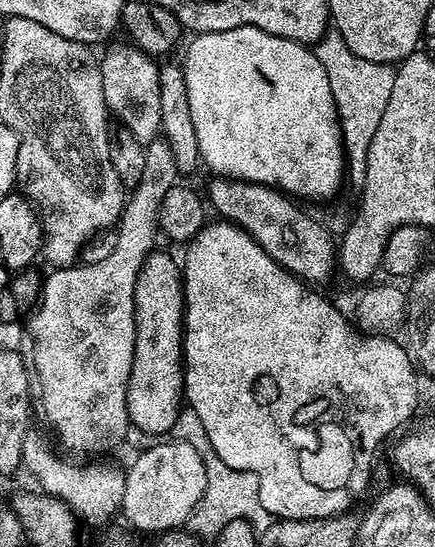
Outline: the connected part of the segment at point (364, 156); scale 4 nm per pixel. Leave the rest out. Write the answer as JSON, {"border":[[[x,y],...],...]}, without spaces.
{"border":[[[335,31],[325,33],[316,42],[314,52],[318,63],[322,63],[322,71],[326,71],[326,79],[330,79],[330,95],[334,95],[336,114],[340,120],[347,180],[363,183],[366,179],[370,143],[374,143],[374,133],[382,123],[386,103],[390,103],[390,91],[394,91],[396,69],[354,55],[354,51],[346,47],[346,39],[342,39],[342,35]]]}

